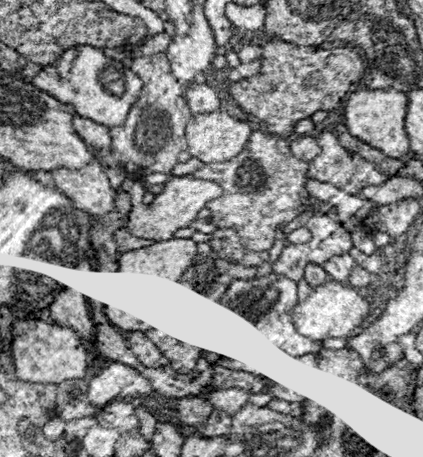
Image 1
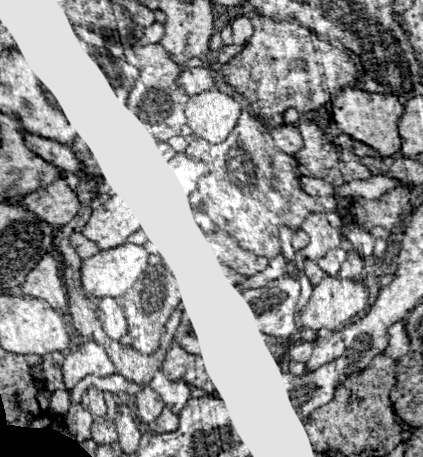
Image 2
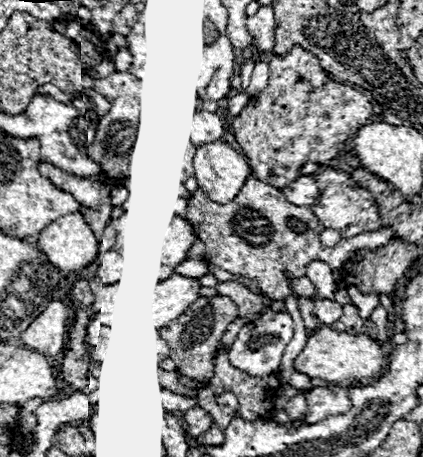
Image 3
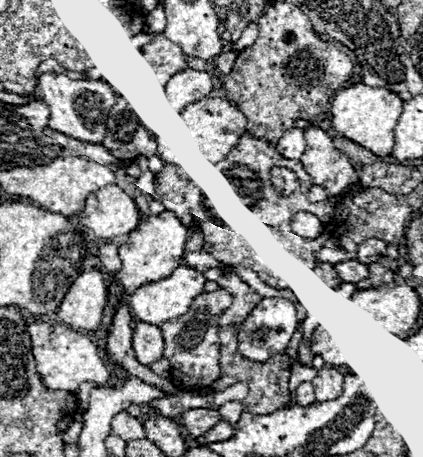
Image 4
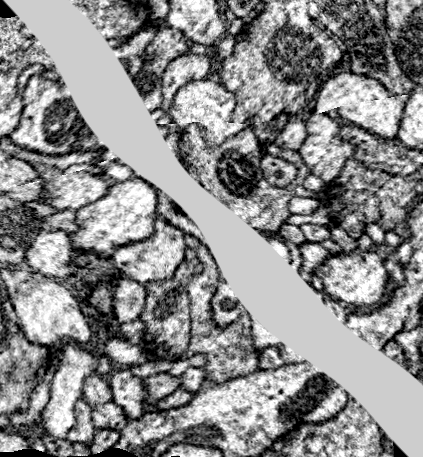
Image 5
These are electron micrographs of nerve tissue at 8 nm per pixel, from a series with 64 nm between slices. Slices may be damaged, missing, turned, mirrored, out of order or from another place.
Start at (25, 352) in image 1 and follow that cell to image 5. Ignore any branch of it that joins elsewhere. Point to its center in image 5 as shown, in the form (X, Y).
(46, 308)

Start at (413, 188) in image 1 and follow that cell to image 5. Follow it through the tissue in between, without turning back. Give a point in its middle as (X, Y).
(231, 182)

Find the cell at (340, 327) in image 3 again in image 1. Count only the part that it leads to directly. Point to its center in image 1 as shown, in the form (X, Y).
(360, 277)

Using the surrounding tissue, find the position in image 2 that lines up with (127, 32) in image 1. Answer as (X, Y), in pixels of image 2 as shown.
(113, 23)

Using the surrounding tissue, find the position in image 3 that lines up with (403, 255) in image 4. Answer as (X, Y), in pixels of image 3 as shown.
(402, 316)

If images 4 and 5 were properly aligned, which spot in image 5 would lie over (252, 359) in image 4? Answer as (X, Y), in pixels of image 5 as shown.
(215, 330)

